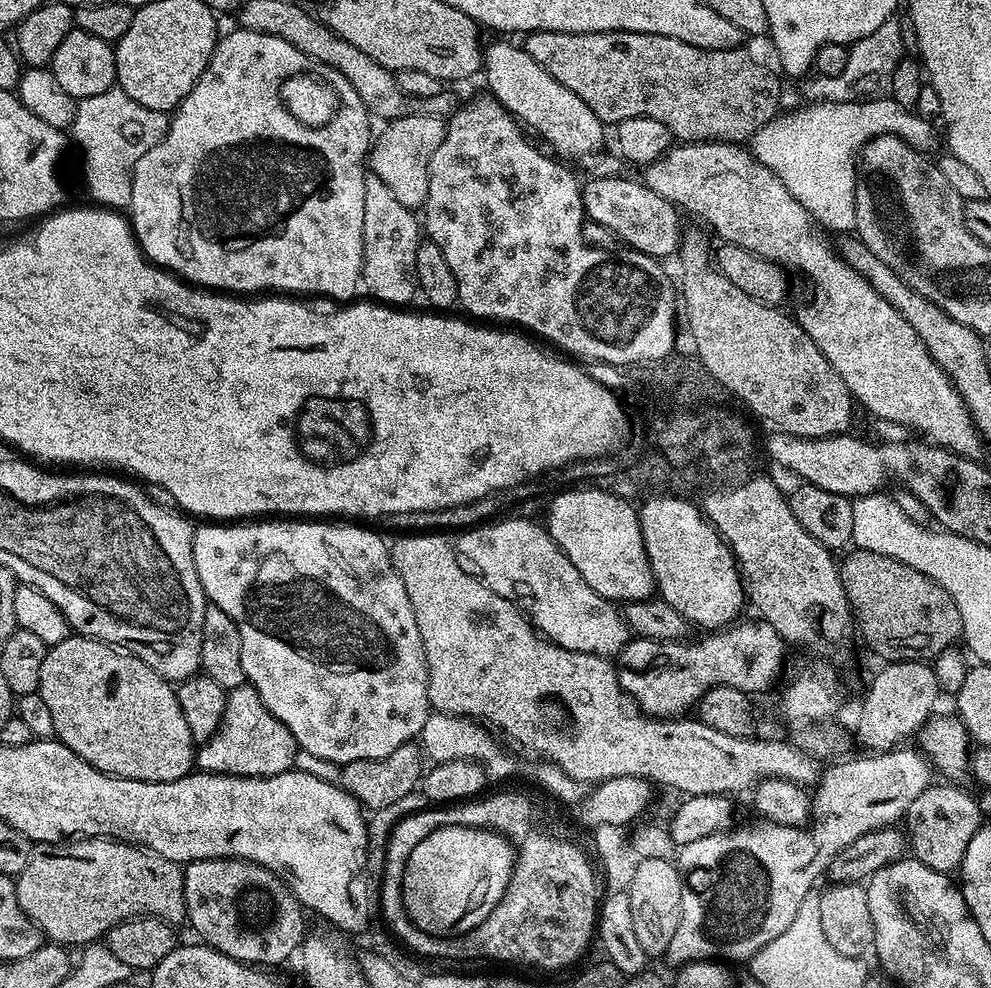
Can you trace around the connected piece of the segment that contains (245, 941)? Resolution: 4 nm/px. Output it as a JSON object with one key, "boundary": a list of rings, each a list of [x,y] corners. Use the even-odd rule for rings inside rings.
{"boundary":[[[194,860],[184,868],[187,923],[197,932],[199,939],[209,948],[217,948],[235,960],[243,960],[253,966],[280,964],[297,955],[304,942],[305,909],[296,895],[284,884],[275,872],[253,864],[250,860]]]}

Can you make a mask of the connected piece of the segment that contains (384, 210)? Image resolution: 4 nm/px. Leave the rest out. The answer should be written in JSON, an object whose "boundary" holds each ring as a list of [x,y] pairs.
{"boundary":[[[373,174],[365,175],[362,190],[362,242],[364,270],[362,284],[369,297],[388,306],[408,306],[418,292],[414,258],[422,239],[422,224],[417,213],[402,206],[389,192],[389,187]]]}

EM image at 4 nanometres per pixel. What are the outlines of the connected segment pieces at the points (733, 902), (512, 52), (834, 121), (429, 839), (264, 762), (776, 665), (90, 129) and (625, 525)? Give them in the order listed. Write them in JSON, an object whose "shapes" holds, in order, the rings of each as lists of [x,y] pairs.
{"shapes":[[[[897,746],[879,754],[860,754],[857,760],[841,759],[833,768],[825,767],[815,785],[812,796],[814,819],[807,826],[795,828],[776,824],[773,820],[756,818],[753,824],[733,826],[726,832],[715,832],[706,838],[681,847],[678,867],[684,878],[682,886],[682,918],[670,942],[666,960],[675,966],[694,964],[697,960],[709,962],[751,961],[778,934],[786,934],[790,922],[798,914],[802,902],[813,891],[816,879],[827,873],[828,863],[854,838],[870,834],[903,821],[910,806],[922,790],[930,786],[933,769],[923,752],[915,747]]],[[[496,38],[492,45],[484,48],[482,77],[488,83],[487,91],[525,129],[533,128],[546,140],[556,150],[557,157],[580,160],[583,156],[594,155],[604,144],[604,121],[574,94],[574,90],[566,90],[562,82],[550,78],[550,74],[526,54],[523,46],[508,40],[511,39]]],[[[891,98],[866,101],[808,102],[803,106],[777,114],[750,139],[750,150],[775,176],[782,186],[806,206],[821,228],[829,233],[855,233],[856,166],[858,153],[868,141],[879,136],[897,136],[919,152],[931,153],[936,144],[933,121],[919,116],[915,110]]],[[[443,824],[410,850],[400,885],[410,918],[431,936],[462,936],[498,906],[512,877],[517,853],[495,830],[470,824]]],[[[244,683],[227,689],[226,710],[220,729],[194,752],[194,764],[201,772],[221,772],[227,776],[273,776],[293,771],[297,746],[294,734],[258,698],[258,690]]],[[[743,620],[709,631],[701,640],[633,639],[630,650],[618,657],[616,673],[622,690],[636,701],[644,715],[661,718],[691,713],[702,694],[716,684],[734,686],[749,694],[766,691],[784,664],[786,645],[778,630],[765,620]]],[[[118,86],[77,103],[70,136],[76,139],[84,155],[84,184],[97,205],[108,210],[124,210],[131,205],[134,166],[150,146],[168,133],[169,119],[169,113],[150,110],[142,106],[142,102],[134,102],[134,98]]],[[[595,486],[560,492],[548,508],[550,538],[574,562],[578,574],[598,594],[613,602],[647,600],[657,591],[656,579],[642,542],[637,509],[629,501]]]]}

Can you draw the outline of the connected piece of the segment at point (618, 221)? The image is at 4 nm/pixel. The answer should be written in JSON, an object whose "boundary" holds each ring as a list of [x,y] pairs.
{"boundary":[[[600,174],[597,180],[585,183],[582,188],[583,215],[606,226],[606,230],[614,230],[617,241],[624,243],[625,240],[629,249],[657,258],[675,257],[682,239],[681,213],[676,205],[654,194],[642,182],[636,181],[635,184],[632,180],[620,178],[616,174]]]}

